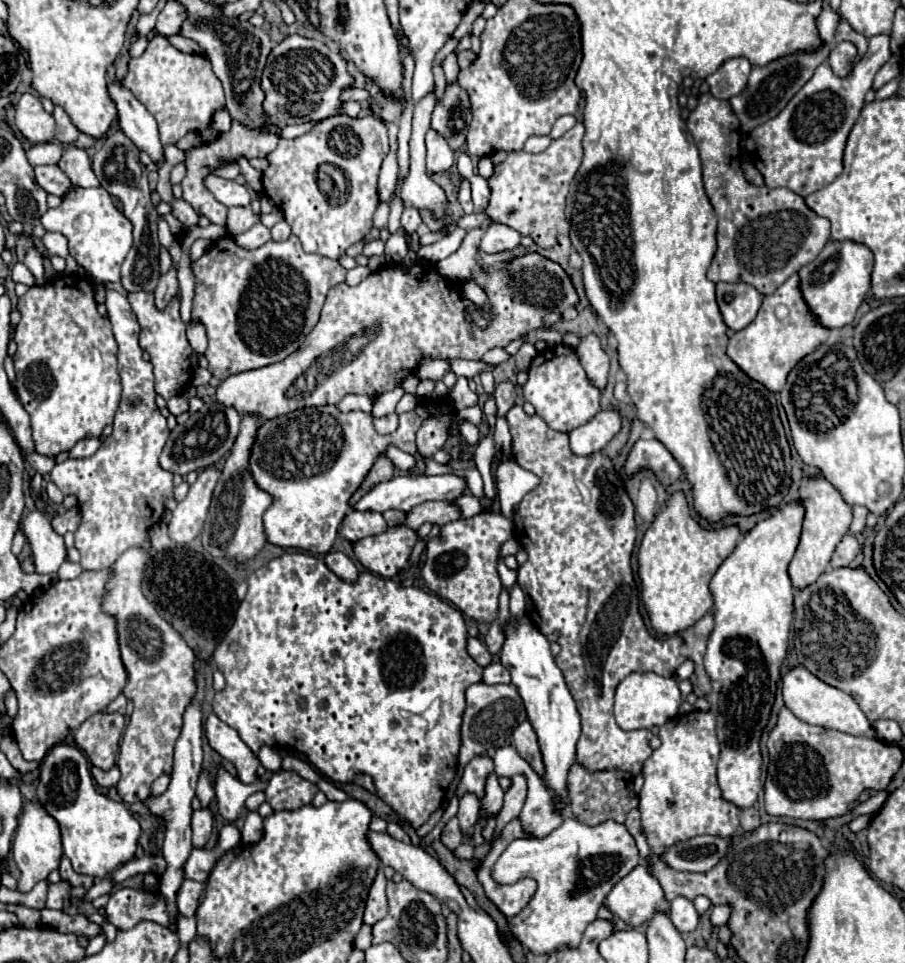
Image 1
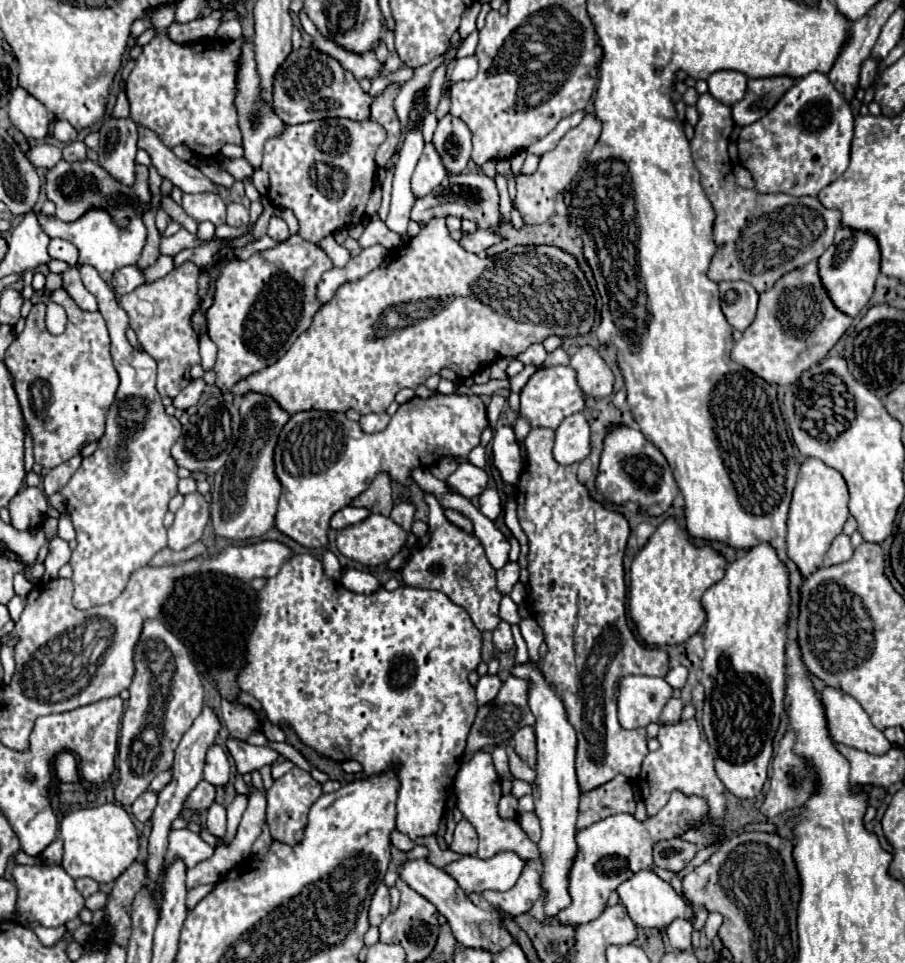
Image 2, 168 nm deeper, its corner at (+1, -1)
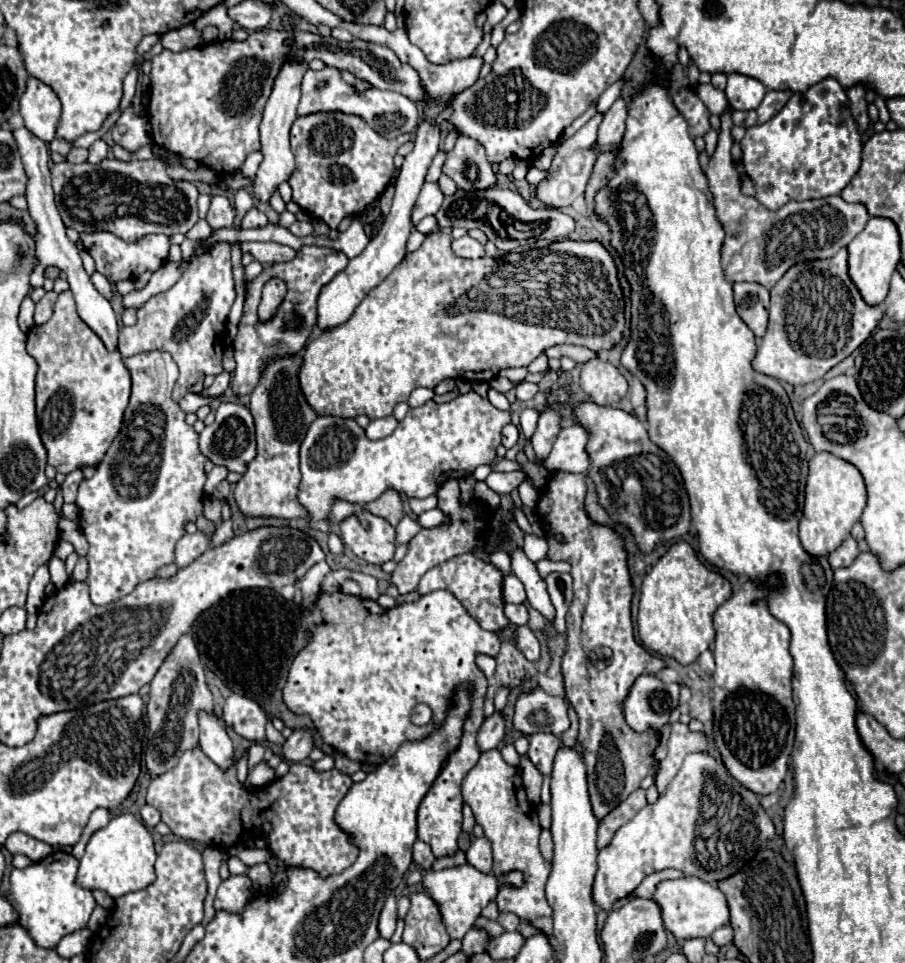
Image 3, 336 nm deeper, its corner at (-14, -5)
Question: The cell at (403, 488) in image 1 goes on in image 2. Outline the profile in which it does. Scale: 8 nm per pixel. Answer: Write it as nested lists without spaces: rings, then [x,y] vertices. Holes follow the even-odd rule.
[[[460,462],[458,470],[448,478],[454,492],[460,492],[466,498],[480,496],[482,490],[488,486],[488,474],[482,468],[472,466],[470,462]]]

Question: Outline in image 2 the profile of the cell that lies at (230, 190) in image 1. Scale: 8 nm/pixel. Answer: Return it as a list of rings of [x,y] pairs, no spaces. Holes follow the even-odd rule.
[[[138,126],[138,128],[140,128],[138,148],[144,148],[152,156],[152,166],[158,170],[160,176],[168,178],[184,194],[216,192],[214,182],[210,178],[206,178],[196,166],[176,158],[172,154],[172,150],[166,148],[152,130],[142,128],[142,126]]]

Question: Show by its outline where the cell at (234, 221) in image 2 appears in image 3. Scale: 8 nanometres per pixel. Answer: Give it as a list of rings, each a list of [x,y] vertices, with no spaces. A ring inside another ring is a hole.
[[[251,208],[243,220],[241,220],[241,228],[263,228],[267,224],[267,216],[263,212],[259,212],[257,208]]]

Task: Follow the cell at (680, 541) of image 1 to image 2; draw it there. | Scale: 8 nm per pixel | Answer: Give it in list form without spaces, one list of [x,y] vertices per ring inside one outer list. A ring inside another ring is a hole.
[[[674,518],[664,520],[632,562],[628,610],[636,624],[640,638],[650,646],[660,648],[660,646],[682,644],[690,636],[698,634],[702,630],[702,624],[706,622],[706,612],[700,604],[700,598],[710,586],[714,586],[716,582],[724,578],[724,570],[726,570],[726,560],[712,546],[694,546]]]

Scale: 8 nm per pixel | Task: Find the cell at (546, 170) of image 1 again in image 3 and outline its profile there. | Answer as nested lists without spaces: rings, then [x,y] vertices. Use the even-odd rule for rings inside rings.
[[[619,98],[615,100],[615,104],[609,108],[609,112],[603,116],[603,122],[599,124],[597,154],[617,148],[625,132],[625,118],[627,118],[627,104]]]

